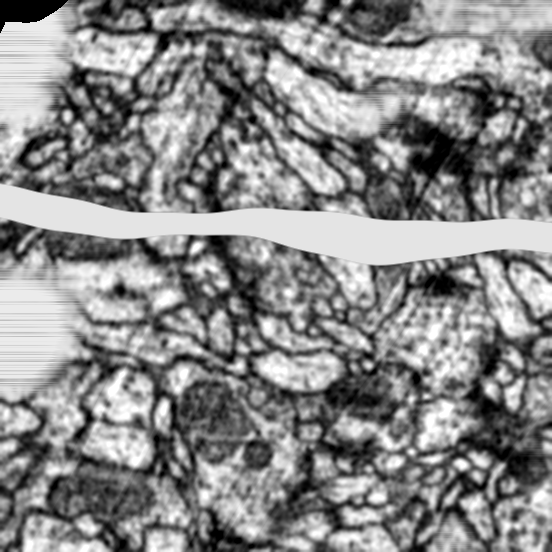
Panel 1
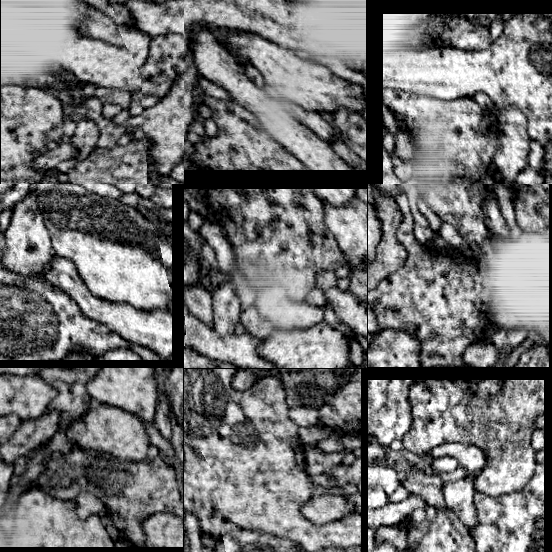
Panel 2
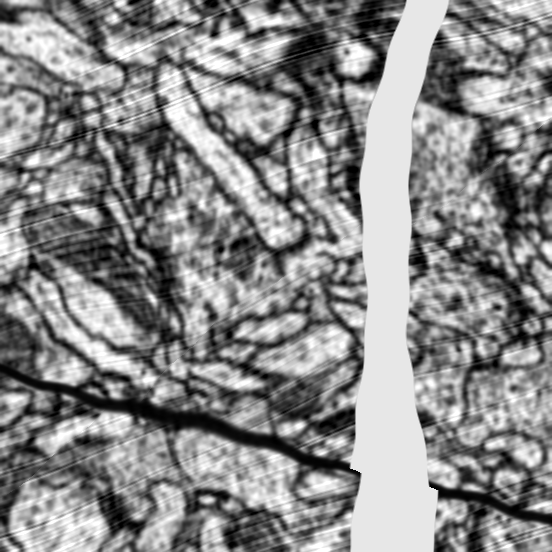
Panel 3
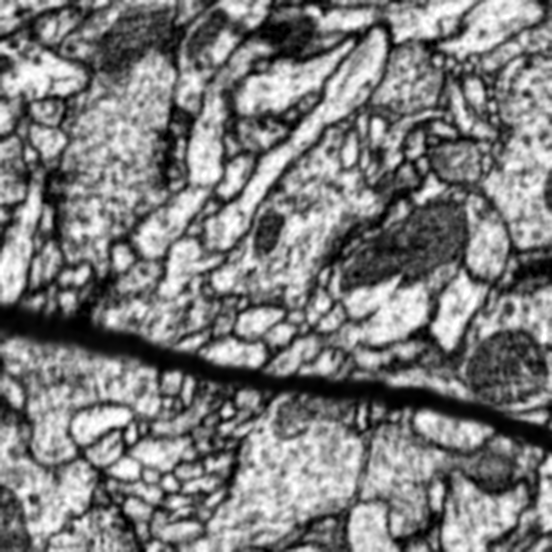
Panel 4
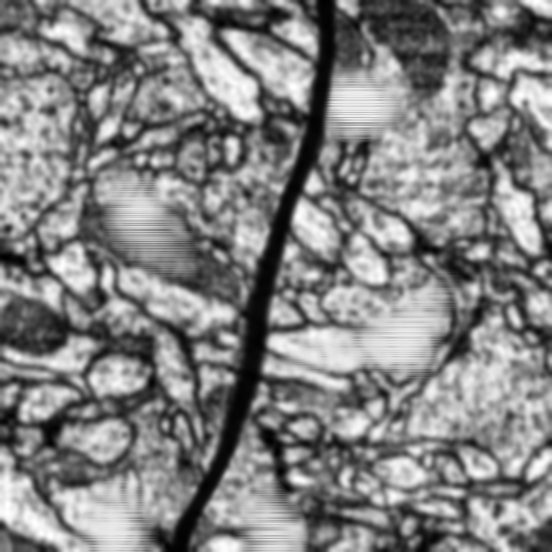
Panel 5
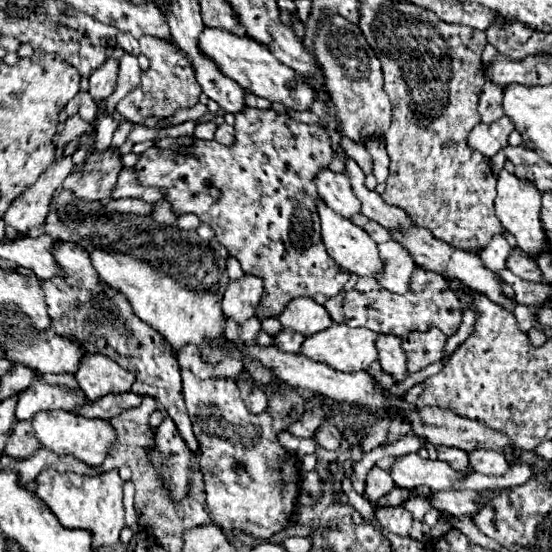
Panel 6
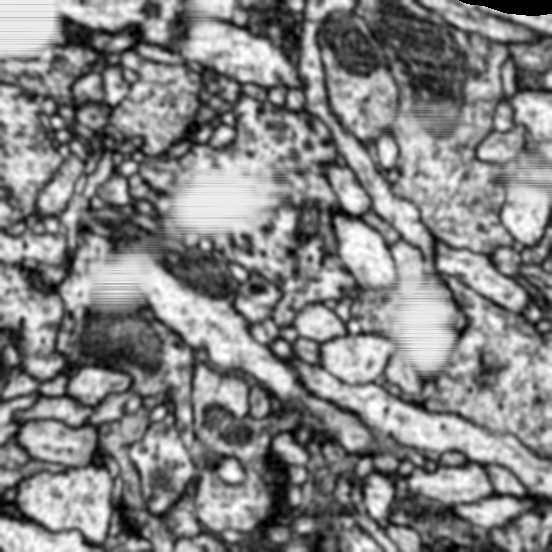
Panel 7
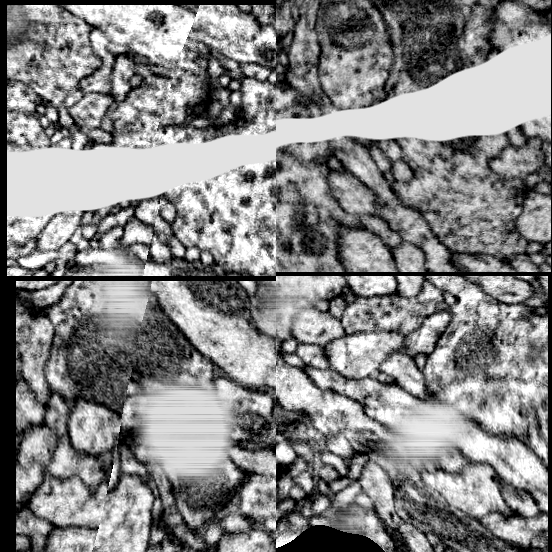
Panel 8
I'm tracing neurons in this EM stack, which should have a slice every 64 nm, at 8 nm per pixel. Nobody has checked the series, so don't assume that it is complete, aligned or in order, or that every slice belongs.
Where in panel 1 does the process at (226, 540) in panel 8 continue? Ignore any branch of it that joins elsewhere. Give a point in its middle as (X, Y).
(165, 551)

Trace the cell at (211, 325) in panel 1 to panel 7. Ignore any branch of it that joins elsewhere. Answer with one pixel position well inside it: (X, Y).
(256, 301)

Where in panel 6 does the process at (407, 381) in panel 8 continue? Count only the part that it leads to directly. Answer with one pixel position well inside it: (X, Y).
(390, 347)

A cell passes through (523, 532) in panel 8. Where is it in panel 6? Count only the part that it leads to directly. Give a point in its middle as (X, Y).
(454, 502)

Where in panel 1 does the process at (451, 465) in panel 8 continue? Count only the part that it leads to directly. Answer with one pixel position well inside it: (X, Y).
(472, 505)

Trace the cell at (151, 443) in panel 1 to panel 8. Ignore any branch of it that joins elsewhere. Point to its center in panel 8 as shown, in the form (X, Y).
(67, 505)

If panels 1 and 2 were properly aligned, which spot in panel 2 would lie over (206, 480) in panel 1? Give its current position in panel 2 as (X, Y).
(196, 478)

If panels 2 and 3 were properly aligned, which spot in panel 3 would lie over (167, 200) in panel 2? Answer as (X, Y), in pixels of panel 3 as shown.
(140, 272)

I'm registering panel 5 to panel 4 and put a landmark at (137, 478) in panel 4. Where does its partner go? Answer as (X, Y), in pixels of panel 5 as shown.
(419, 496)

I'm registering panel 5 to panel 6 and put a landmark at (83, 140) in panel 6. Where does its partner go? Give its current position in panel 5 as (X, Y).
(98, 155)

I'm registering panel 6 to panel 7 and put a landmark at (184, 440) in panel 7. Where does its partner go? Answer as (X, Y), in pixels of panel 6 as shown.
(188, 440)

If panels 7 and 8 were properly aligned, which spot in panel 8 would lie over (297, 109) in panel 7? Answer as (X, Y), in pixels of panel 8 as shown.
(290, 84)

